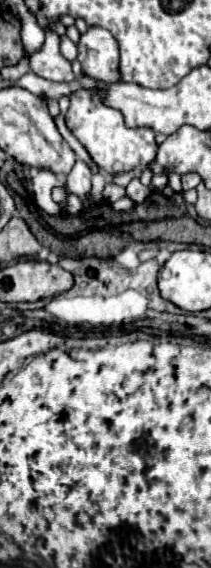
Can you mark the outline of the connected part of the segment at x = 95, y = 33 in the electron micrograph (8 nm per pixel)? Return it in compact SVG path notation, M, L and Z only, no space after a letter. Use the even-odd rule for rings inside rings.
M90 26L82 38L80 38L80 44L78 44L78 62L82 64L82 72L86 76L92 76L100 82L122 82L122 74L120 74L120 52L118 52L118 42L116 38L104 30L104 28L98 28L98 26Z

